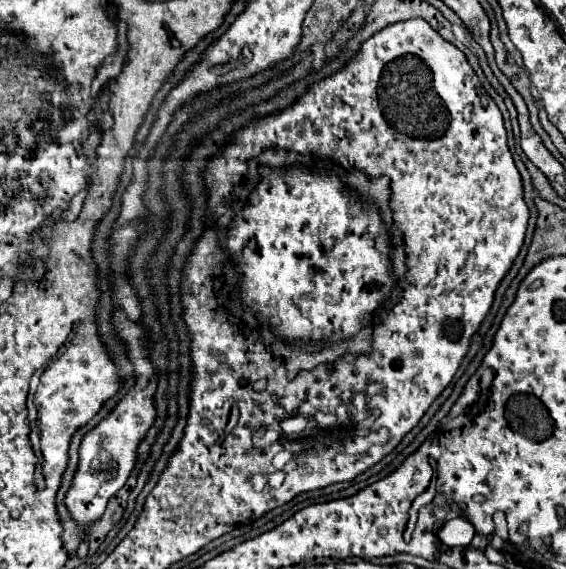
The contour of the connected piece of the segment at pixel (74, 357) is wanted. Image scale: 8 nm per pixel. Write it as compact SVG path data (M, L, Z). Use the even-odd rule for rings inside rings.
M85 322L85 328L77 330L77 336L75 336L73 344L67 348L67 352L61 356L61 360L53 360L51 366L43 372L41 384L39 384L37 394L35 394L35 404L39 408L39 420L41 420L41 426L43 426L43 432L41 432L43 478L45 478L45 484L47 484L49 492L57 494L57 488L61 484L61 476L63 476L63 472L67 468L67 462L69 462L69 444L71 444L73 434L81 426L85 426L101 410L105 400L109 400L111 396L115 396L121 390L121 386L123 386L123 382L117 376L117 366L115 366L113 358L109 356L103 340L99 338L97 324L95 322Z

